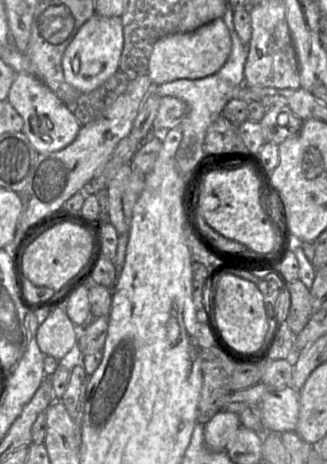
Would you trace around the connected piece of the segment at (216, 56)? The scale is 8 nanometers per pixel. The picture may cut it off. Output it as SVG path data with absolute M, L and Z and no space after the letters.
M223 18L202 25L193 32L170 34L153 46L148 62L148 76L153 85L177 79L196 80L216 74L227 61L232 48L229 29Z

